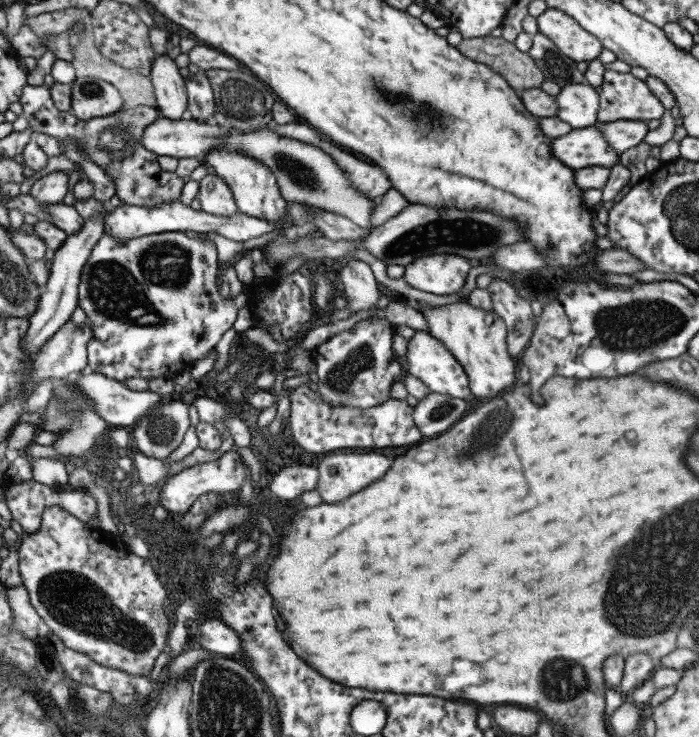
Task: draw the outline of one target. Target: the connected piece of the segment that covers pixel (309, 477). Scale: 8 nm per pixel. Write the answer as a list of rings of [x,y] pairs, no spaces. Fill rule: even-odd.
[[[288,466],[272,479],[270,490],[278,498],[288,502],[302,496],[304,492],[315,490],[318,478],[316,466]]]

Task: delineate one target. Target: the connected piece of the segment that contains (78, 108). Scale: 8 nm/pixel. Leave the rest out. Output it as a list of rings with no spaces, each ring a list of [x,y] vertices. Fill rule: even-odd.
[[[76,77],[71,83],[70,112],[76,119],[106,117],[121,108],[121,92],[112,83],[94,77]]]

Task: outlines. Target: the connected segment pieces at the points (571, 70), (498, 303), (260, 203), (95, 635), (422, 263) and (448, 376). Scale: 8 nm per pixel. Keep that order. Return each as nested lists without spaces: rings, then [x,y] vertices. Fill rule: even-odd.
[[[540,32],[533,36],[533,44],[528,54],[536,61],[546,80],[556,82],[561,88],[570,83],[586,82],[584,74],[576,67],[577,62],[565,56]]]
[[[495,278],[487,291],[492,299],[493,311],[503,316],[507,327],[507,349],[513,359],[518,360],[529,345],[537,327],[537,319],[530,300],[520,297],[512,285]]]
[[[226,147],[208,151],[204,160],[214,167],[215,173],[230,187],[240,212],[272,221],[277,229],[283,230],[283,228],[291,226],[283,218],[287,202],[281,197],[274,173],[265,164],[240,151],[233,151]]]
[[[59,506],[47,508],[43,512],[40,529],[38,529],[37,532],[28,533],[26,539],[19,541],[17,545],[21,584],[28,592],[30,605],[36,609],[36,612],[42,617],[42,620],[50,627],[52,633],[58,636],[58,638],[61,638],[68,648],[76,652],[81,652],[82,654],[87,654],[102,666],[118,668],[122,672],[127,672],[134,676],[147,676],[147,674],[151,672],[152,668],[154,668],[154,664],[156,664],[156,658],[158,658],[164,648],[166,648],[171,629],[168,618],[164,613],[164,608],[162,608],[167,598],[167,593],[164,586],[158,581],[158,576],[154,568],[152,568],[148,557],[142,558],[134,555],[134,553],[128,549],[126,542],[122,540],[120,535],[115,536],[114,534],[110,534],[110,532],[102,531],[100,528],[93,529]]]
[[[432,254],[408,264],[403,276],[416,290],[444,296],[459,292],[471,268],[469,260],[462,256]]]
[[[416,330],[412,339],[408,341],[406,351],[407,360],[403,366],[409,375],[419,378],[432,393],[445,394],[454,398],[469,400],[473,396],[469,387],[469,380],[464,367],[454,358],[454,355],[430,333]]]

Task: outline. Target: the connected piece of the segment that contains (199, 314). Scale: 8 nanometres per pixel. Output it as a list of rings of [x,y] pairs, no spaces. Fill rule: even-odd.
[[[182,231],[159,232],[136,238],[127,238],[126,240],[120,240],[115,236],[111,236],[111,234],[104,233],[94,245],[90,259],[85,265],[85,269],[82,269],[80,284],[78,285],[78,306],[86,312],[87,320],[91,324],[91,328],[93,328],[93,337],[90,337],[90,342],[87,344],[87,364],[90,365],[90,368],[94,369],[96,373],[117,381],[132,377],[151,379],[159,376],[179,380],[181,375],[190,373],[194,362],[206,358],[208,353],[214,350],[222,334],[233,327],[240,309],[239,301],[241,300],[224,299],[218,292],[220,285],[218,267],[216,244],[208,239],[201,241],[200,239],[189,238]]]

